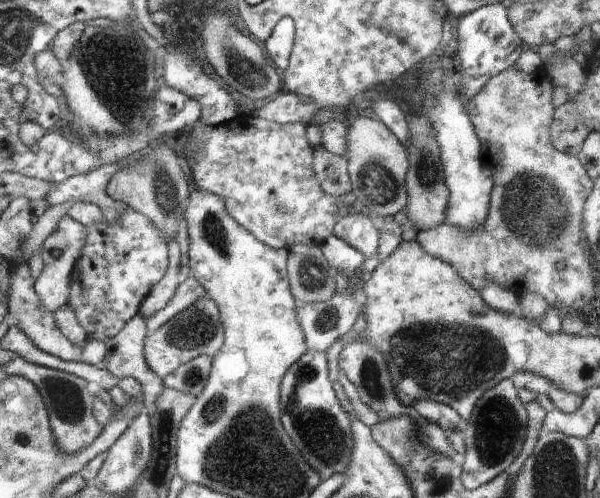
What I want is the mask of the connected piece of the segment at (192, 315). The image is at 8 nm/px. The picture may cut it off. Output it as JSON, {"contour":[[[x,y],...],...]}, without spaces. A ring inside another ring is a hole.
{"contour":[[[206,295],[202,300],[190,305],[187,310],[169,319],[157,331],[149,333],[145,342],[148,365],[163,380],[166,375],[173,374],[179,366],[193,361],[198,355],[205,354],[212,358],[225,343],[225,331],[219,307]]]}

